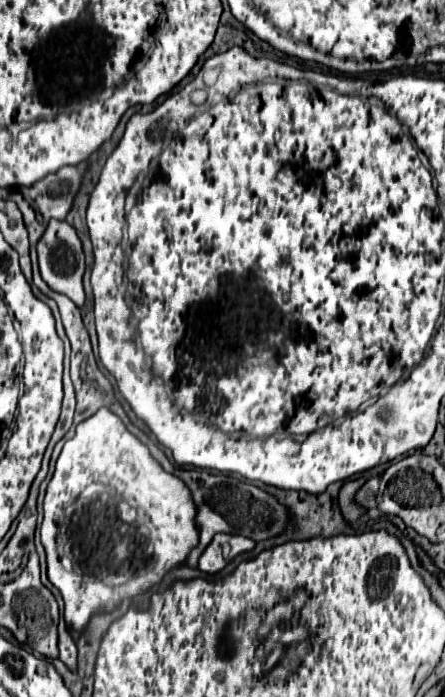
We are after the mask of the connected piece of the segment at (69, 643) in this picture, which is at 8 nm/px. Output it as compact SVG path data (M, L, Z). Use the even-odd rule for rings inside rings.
M59 622L59 660L63 660L67 664L67 668L71 672L75 672L75 664L77 664L77 646L65 626L65 622Z

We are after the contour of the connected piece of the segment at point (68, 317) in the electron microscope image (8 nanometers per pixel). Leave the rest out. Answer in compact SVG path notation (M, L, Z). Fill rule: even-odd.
M55 294L53 300L57 302L59 306L59 312L61 312L61 318L63 318L63 326L65 326L65 332L67 332L67 338L71 340L71 378L73 378L73 386L75 386L75 392L77 392L77 410L75 410L75 426L79 422L83 422L85 418L89 418L91 414L95 414L101 406L109 406L111 412L115 412L117 416L121 416L125 420L125 424L131 426L127 414L123 412L121 404L117 402L115 398L115 392L113 392L113 386L111 382L99 372L97 364L93 364L93 350L91 350L91 340L89 340L89 332L87 328L83 326L83 320L81 320L81 312L79 308L63 294Z

